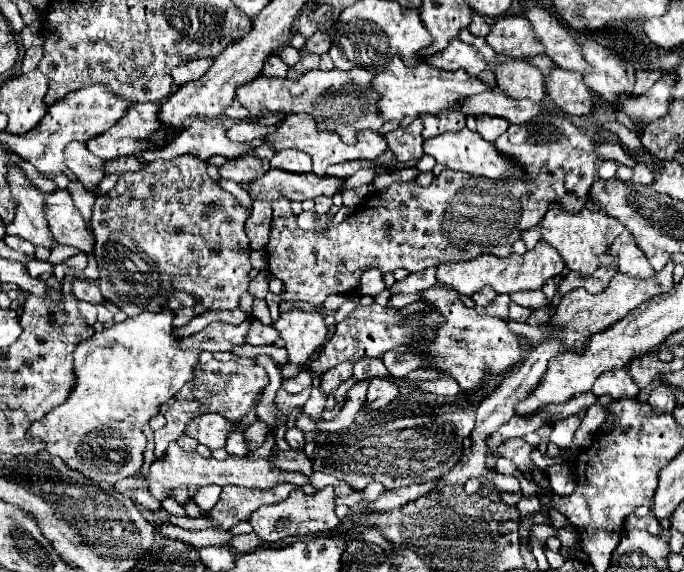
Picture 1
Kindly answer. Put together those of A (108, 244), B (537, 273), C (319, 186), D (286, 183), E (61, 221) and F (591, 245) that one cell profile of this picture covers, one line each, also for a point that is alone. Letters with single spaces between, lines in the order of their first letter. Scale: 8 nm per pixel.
A
B
C D
E
F

